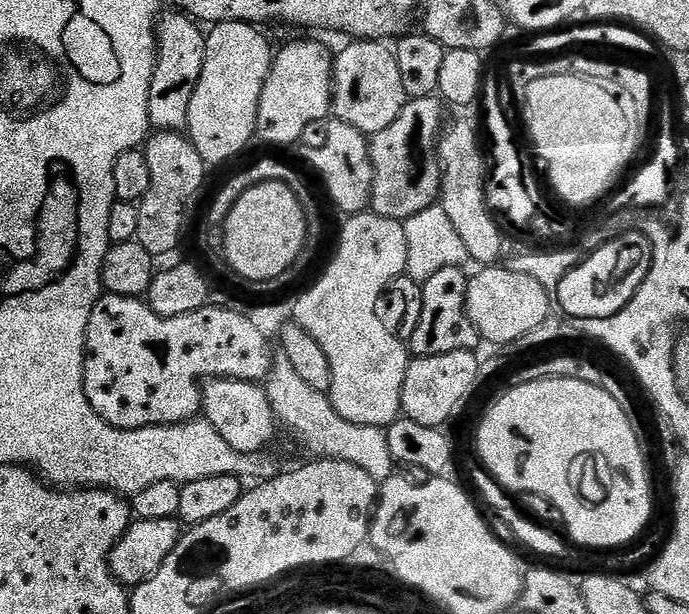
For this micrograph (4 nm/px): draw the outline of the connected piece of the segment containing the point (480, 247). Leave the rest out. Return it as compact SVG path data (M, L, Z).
M460 120L457 124L451 124L449 123L443 129L438 149L438 155L442 161L438 204L446 210L454 231L459 234L462 243L466 245L469 261L477 260L477 265L492 266L504 255L502 228L498 220L496 224L495 218L488 213L486 170L484 174L484 160L480 157L480 144L476 141L475 130L466 121Z

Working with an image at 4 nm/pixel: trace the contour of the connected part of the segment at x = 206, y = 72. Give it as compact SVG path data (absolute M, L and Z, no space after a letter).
M222 22L211 25L204 38L204 61L202 62L202 78L198 78L198 86L194 90L194 98L190 98L190 114L186 135L193 146L202 154L205 165L224 164L232 160L256 136L258 122L258 102L262 98L262 86L266 86L266 78L272 69L274 48L268 45L261 29L255 24L246 22Z

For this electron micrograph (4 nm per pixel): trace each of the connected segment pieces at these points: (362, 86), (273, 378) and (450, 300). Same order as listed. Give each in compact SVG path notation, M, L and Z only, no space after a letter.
M352 40L340 53L335 53L331 111L335 119L354 126L354 130L371 138L386 130L386 126L390 126L390 122L402 114L408 101L395 51L387 43L379 40Z
M282 354L273 359L266 391L277 425L283 431L285 428L309 452L309 457L350 462L350 466L366 470L366 474L370 474L370 478L377 482L386 481L394 474L387 431L378 426L358 426L354 422L346 422L346 418L334 410L327 395L309 386Z
M463 267L447 268L438 270L434 278L430 278L422 285L424 293L422 294L422 318L418 318L418 330L414 330L410 341L410 352L413 357L433 356L434 354L450 354L458 350L467 352L476 352L479 344L482 344L480 331L472 325L466 310L466 294L468 293L469 273L464 273Z

